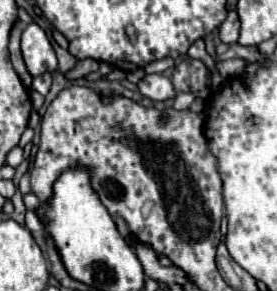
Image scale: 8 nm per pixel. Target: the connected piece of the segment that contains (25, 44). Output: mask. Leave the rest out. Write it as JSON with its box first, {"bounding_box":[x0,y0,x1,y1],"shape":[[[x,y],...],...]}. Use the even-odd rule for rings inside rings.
{"bounding_box":[21,23,59,77],"shape":[[[29,23],[23,29],[21,53],[23,53],[23,61],[25,61],[25,67],[31,73],[31,77],[37,77],[45,71],[51,73],[51,71],[59,69],[55,51],[49,45],[45,31],[37,23]]]}

